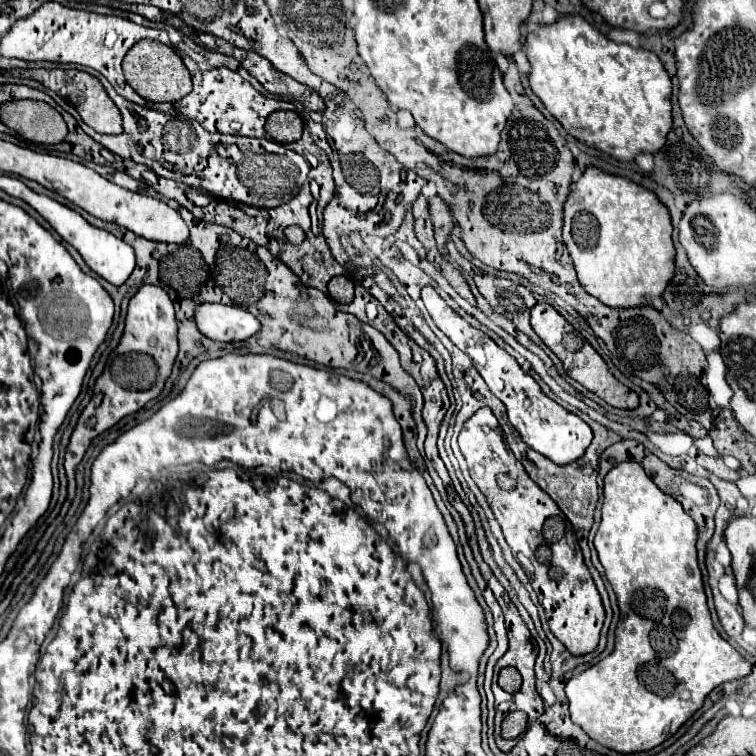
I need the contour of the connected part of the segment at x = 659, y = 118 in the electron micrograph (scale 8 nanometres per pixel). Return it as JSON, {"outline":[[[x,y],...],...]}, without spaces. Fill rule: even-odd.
{"outline":[[[562,16],[552,24],[540,24],[538,32],[526,36],[526,56],[532,66],[528,80],[532,92],[544,102],[546,110],[576,140],[600,148],[618,160],[634,160],[638,152],[658,152],[672,128],[670,94],[672,84],[660,58],[644,48],[616,44],[592,28],[582,16]]]}

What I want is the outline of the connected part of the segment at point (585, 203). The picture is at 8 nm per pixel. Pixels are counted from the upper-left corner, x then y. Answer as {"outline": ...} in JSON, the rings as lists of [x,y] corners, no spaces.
{"outline":[[[588,166],[574,182],[572,194],[564,204],[562,238],[572,256],[580,284],[588,290],[588,294],[606,306],[628,308],[644,304],[652,296],[662,296],[666,284],[674,276],[672,224],[666,206],[648,188],[636,184],[630,178],[608,174],[596,166]]]}

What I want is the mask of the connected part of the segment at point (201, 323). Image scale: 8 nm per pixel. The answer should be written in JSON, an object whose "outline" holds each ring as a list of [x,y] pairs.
{"outline":[[[202,304],[196,308],[198,330],[218,342],[240,342],[260,332],[260,322],[254,314],[240,306]]]}

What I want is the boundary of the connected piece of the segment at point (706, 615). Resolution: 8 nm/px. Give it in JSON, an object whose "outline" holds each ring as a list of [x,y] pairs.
{"outline":[[[638,462],[616,464],[604,478],[602,522],[594,536],[598,558],[606,578],[616,592],[622,614],[622,630],[616,630],[616,646],[610,656],[576,674],[566,684],[572,720],[598,744],[620,754],[646,752],[660,746],[704,704],[706,696],[728,680],[738,680],[750,674],[752,664],[726,642],[712,626],[702,574],[696,560],[696,522],[684,508],[664,494],[644,472]]]}

